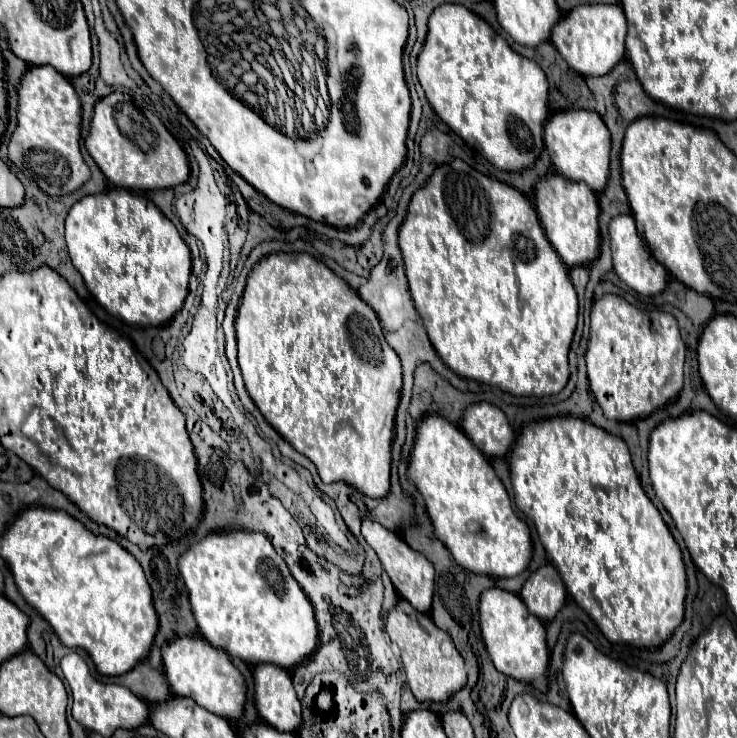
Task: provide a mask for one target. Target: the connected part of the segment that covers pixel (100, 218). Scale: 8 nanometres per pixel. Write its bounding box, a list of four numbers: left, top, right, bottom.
[65,189,191,327]

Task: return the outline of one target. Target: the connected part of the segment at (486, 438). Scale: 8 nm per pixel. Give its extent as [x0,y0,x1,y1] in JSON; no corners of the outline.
[461,403,515,457]

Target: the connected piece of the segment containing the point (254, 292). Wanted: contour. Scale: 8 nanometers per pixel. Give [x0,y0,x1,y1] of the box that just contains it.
[235,253,401,499]

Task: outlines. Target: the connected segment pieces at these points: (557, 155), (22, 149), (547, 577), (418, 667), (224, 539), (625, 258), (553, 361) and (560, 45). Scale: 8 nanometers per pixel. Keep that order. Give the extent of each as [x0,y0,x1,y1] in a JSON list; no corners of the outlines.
[[545,111,611,191],[9,65,91,195],[521,565,565,621],[385,599,467,703],[179,529,319,669],[609,215,667,295],[399,159,577,397],[551,5,627,77]]

